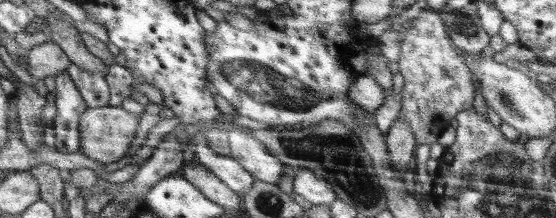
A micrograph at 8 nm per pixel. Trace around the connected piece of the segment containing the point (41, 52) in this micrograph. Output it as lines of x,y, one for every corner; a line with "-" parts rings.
51,37
51,40
35,46
27,56
28,73
34,78
57,77
72,66
71,56

